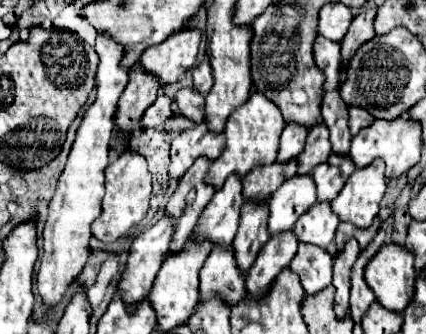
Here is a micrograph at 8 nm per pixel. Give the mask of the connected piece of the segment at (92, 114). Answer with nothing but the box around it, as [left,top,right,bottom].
[39,37,129,307]

